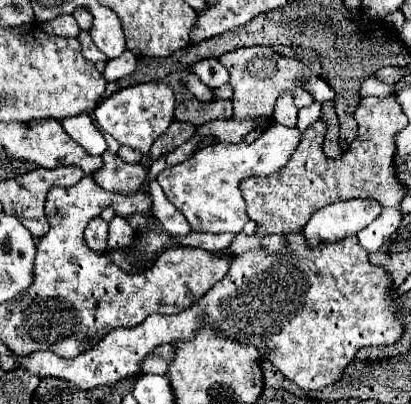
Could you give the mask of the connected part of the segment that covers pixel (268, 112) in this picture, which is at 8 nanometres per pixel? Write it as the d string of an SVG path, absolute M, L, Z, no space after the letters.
M272 47L234 49L230 53L224 53L220 57L220 63L228 69L230 85L234 89L234 95L232 95L232 105L234 105L232 119L258 121L258 125L254 125L254 129L244 137L246 143L256 141L258 135L264 133L266 127L270 127L270 123L274 121L274 117L272 117L274 115L274 105L284 95L284 91L292 91L292 97L294 97L294 103L296 103L298 109L310 107L314 103L314 97L300 85L300 81L308 79L312 75L312 71L298 59L278 55Z

